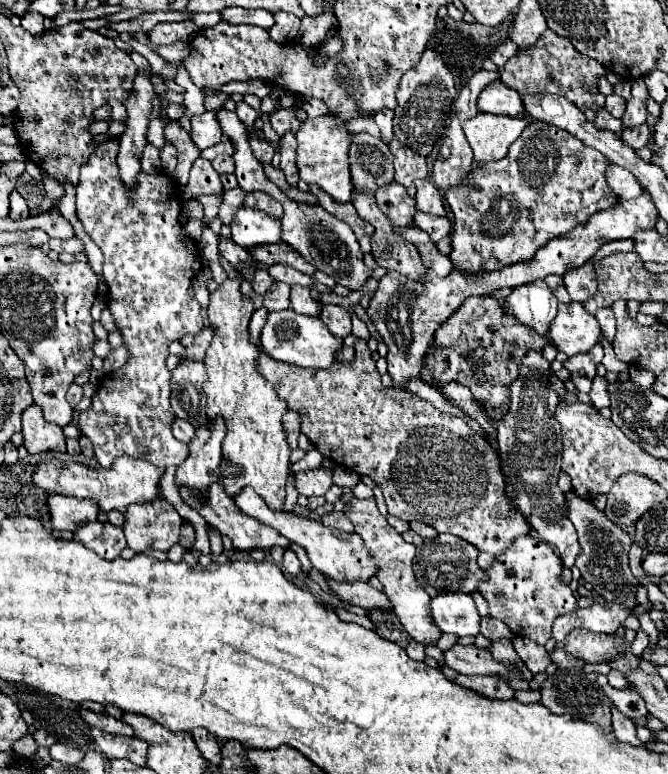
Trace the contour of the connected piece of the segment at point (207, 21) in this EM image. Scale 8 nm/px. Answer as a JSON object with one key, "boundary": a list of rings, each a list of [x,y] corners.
{"boundary":[[[216,12],[216,14],[194,14],[194,24],[200,28],[200,30],[204,30],[204,28],[212,28],[212,26],[216,26],[222,18],[220,18],[220,14]]]}

